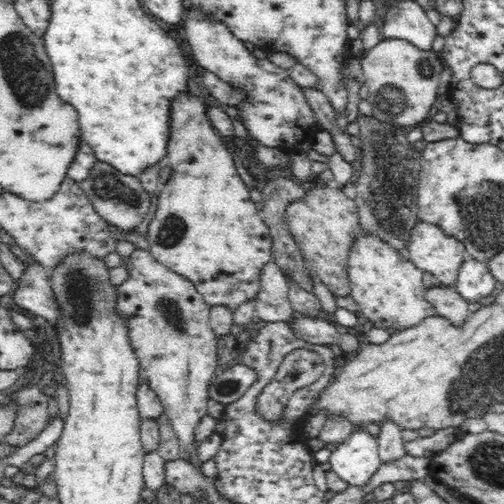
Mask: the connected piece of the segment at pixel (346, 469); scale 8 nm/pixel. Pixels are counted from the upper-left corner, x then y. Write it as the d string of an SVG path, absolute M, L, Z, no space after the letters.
M360 427L336 444L329 462L331 469L349 486L366 486L382 464L377 439Z

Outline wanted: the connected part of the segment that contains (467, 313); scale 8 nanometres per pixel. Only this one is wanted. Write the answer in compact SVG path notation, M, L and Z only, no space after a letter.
M439 284L438 287L426 288L425 300L428 300L437 315L454 326L464 325L472 314L473 307L452 286Z

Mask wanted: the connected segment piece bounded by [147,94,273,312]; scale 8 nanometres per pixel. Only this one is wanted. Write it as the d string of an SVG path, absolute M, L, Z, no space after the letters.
M184 94L184 96L178 96L178 100L174 100L172 104L172 130L176 130L176 134L170 138L170 142L166 148L166 164L170 165L172 170L168 183L160 187L158 191L158 206L156 206L156 212L154 212L154 218L150 220L148 226L147 240L150 244L151 256L158 262L168 267L170 270L177 272L180 276L187 278L190 282L195 284L198 292L203 296L206 305L210 307L222 306L230 309L230 311L237 310L247 300L255 300L258 290L260 290L260 270L264 268L266 262L272 260L271 249L273 248L273 241L269 236L268 227L260 216L260 212L256 209L254 202L250 198L250 189L246 187L241 180L236 167L234 166L234 159L230 155L230 151L224 147L220 135L214 133L214 128L209 121L208 115L206 115L206 108L204 104L192 94Z

